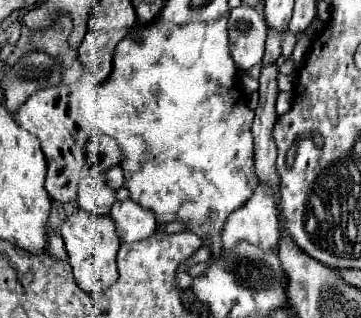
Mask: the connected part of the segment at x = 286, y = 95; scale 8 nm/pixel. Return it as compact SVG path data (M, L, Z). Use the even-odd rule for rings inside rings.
M279 92L276 101L276 112L278 116L290 110L293 101L294 101L293 92Z

